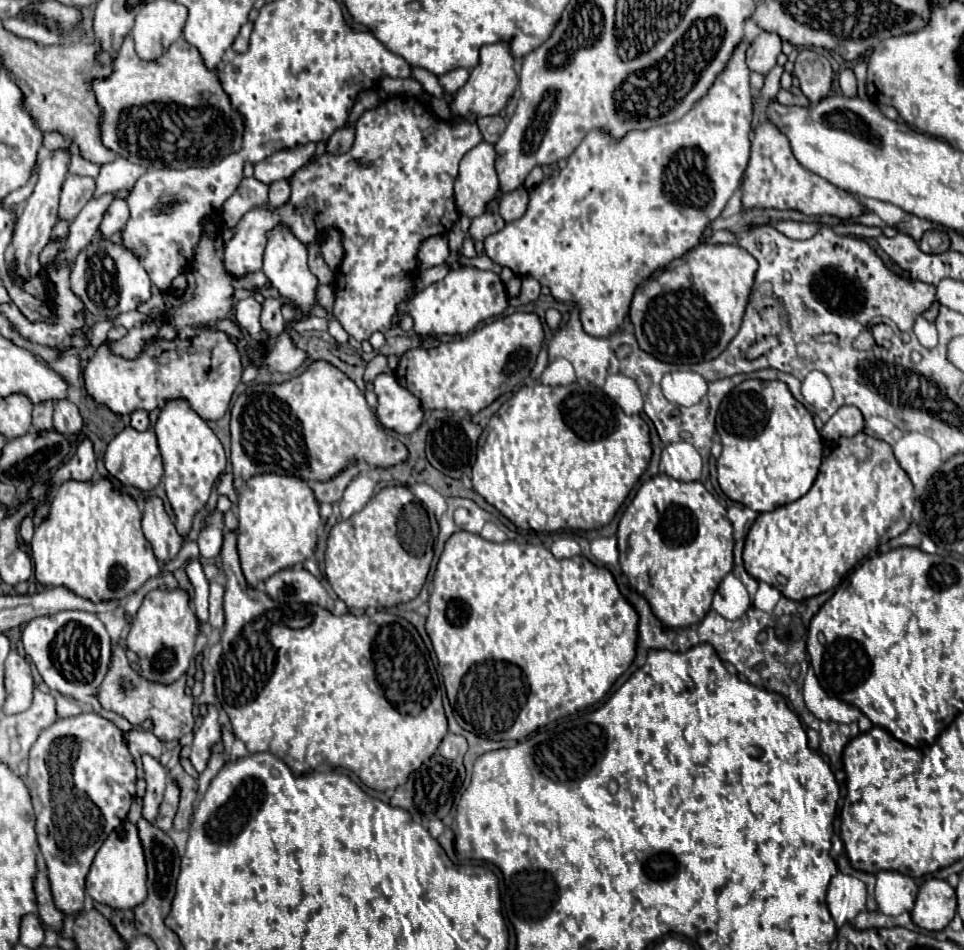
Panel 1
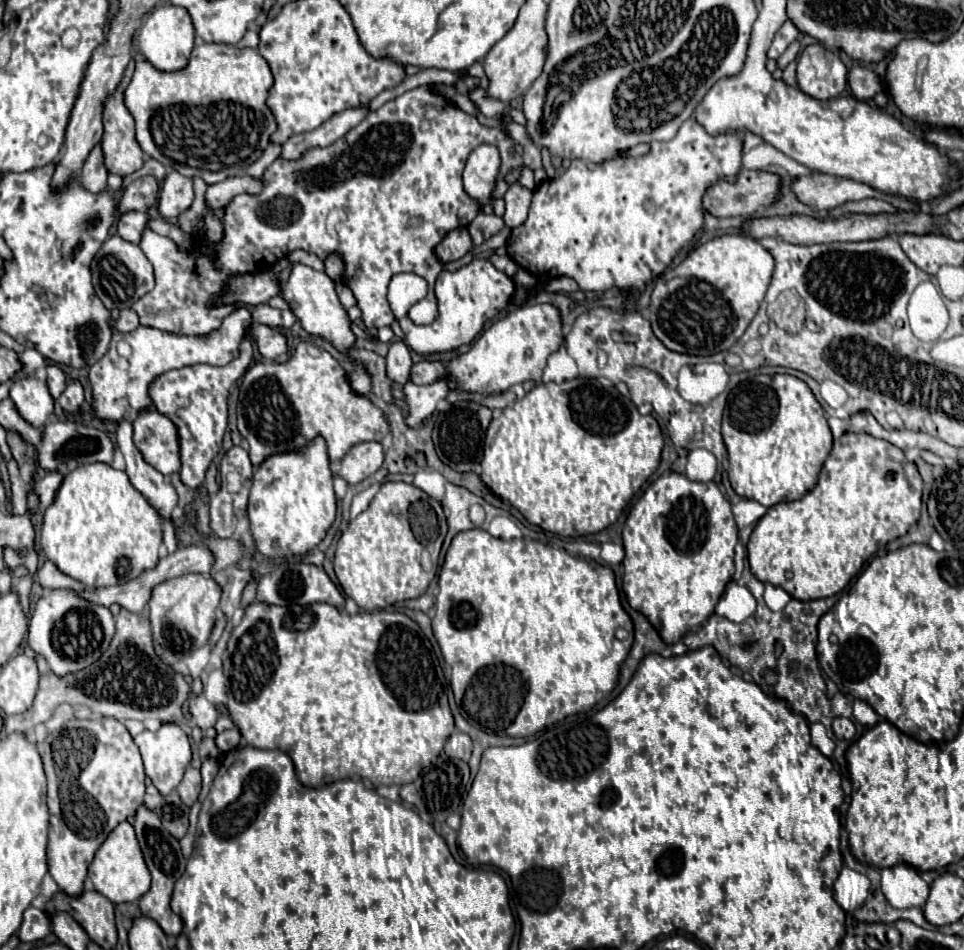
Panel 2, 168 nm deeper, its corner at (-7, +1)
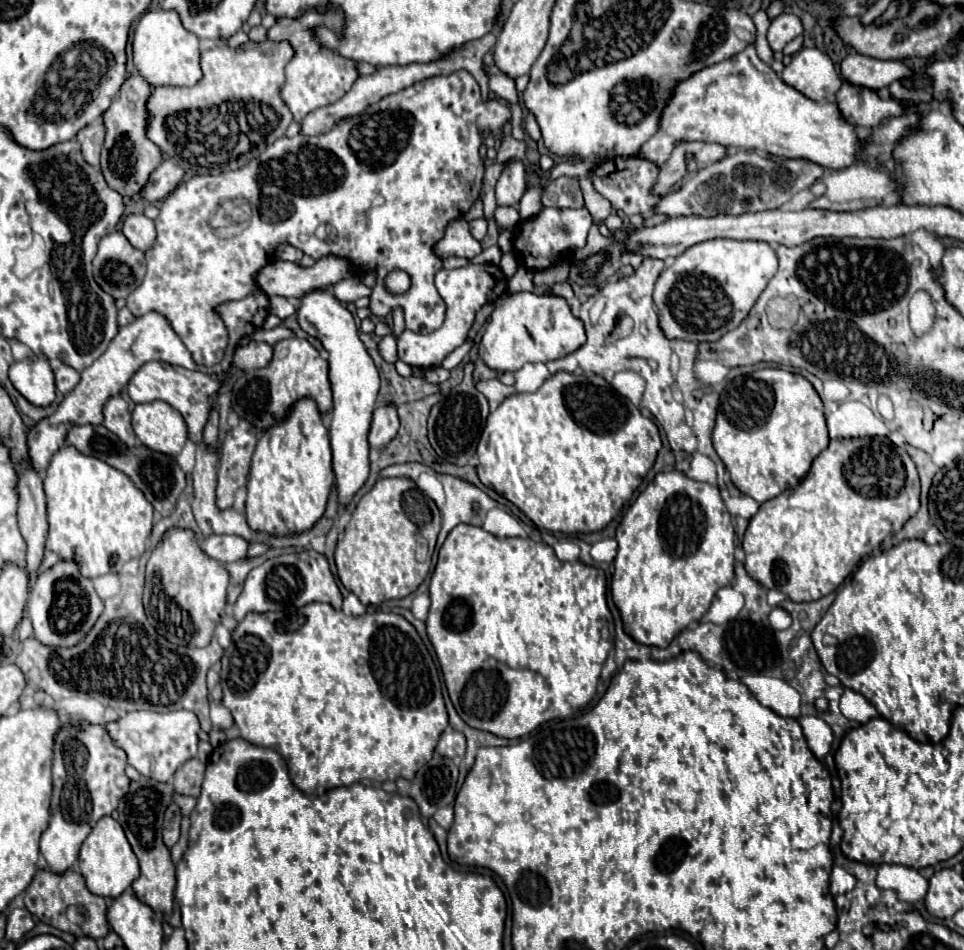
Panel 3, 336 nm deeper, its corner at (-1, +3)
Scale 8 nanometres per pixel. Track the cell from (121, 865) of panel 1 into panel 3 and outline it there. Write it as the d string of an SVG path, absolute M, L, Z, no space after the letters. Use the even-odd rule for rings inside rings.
M106 815L104 819L100 819L96 823L96 827L90 831L90 835L84 839L84 843L80 847L78 869L86 879L86 887L94 895L100 895L100 897L118 897L140 875L136 855L134 855L128 839L124 835L122 825L116 819Z

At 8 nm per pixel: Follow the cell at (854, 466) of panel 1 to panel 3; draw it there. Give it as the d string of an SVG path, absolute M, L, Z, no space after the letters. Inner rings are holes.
M884 437L832 439L830 445L828 445L828 449L824 449L824 451L814 459L808 475L800 481L800 485L798 485L792 493L790 493L790 491L782 491L778 497L762 503L760 509L758 509L758 513L750 519L750 523L748 523L748 527L746 527L746 533L744 533L744 541L742 541L742 547L744 547L744 551L746 551L746 571L748 571L748 575L750 575L752 579L756 579L760 585L764 585L766 589L776 589L776 591L784 593L790 601L796 601L796 603L800 603L800 601L816 601L816 599L820 599L820 597L836 591L836 589L844 583L844 579L854 571L854 567L860 563L860 559L866 557L866 555L870 555L874 549L878 549L880 543L882 543L890 533L900 531L902 525L904 525L910 517L916 515L918 507L920 507L920 481L918 481L918 471L916 471L916 465L912 463L910 455L908 455L904 449L892 445L892 443L890 443L888 439L884 439ZM900 473L904 473L904 483L900 483L900 487L898 487L896 493L892 491L894 485L878 485L878 483L882 483L880 479L886 479L886 483L890 483L890 481L894 481L894 477L896 477L896 479L900 481ZM866 479L868 479L868 481L866 481ZM870 479L876 479L876 481L874 481L874 483L876 483L874 487L870 485Z

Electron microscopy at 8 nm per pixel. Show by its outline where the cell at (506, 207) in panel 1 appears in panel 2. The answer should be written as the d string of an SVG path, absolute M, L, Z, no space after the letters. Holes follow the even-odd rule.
M512 183L510 189L504 195L506 201L506 213L504 213L504 223L508 227L518 227L522 225L522 221L526 221L528 209L530 209L530 201L532 201L532 191L528 191L526 187Z

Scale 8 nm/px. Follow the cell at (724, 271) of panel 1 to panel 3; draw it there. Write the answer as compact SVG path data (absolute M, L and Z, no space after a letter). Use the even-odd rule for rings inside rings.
M710 239L692 245L656 281L654 303L662 311L660 327L670 339L716 341L740 325L776 269L778 257L764 241Z

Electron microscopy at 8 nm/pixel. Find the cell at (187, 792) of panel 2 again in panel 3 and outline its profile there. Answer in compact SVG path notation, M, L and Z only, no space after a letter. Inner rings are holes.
M188 759L176 773L174 773L174 789L178 795L190 795L190 797L198 797L200 795L200 787L204 781L204 771L206 771L206 763L202 763L200 759Z

